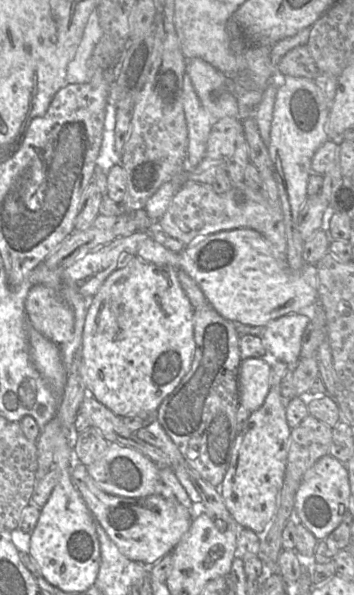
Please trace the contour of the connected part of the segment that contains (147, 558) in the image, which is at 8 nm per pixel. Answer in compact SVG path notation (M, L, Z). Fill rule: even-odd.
M81 463L71 467L71 478L95 521L120 552L131 561L142 564L157 563L165 555L172 553L192 523L188 508L173 503L160 494L143 498L124 498L105 493L95 486L87 466Z

